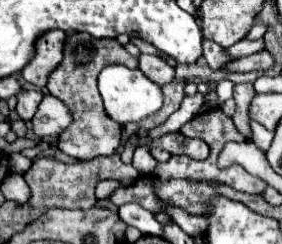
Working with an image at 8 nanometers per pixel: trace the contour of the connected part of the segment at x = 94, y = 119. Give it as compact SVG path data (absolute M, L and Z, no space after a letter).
M72 34L64 44L62 64L50 74L48 80L50 94L62 100L70 108L74 118L72 124L64 130L64 134L60 134L58 148L76 160L94 160L98 156L110 156L120 146L122 126L110 120L108 114L104 112L104 106L100 104L100 92L96 86L96 78L100 70L108 64L124 64L136 70L138 58L130 56L118 40L110 40L110 38L96 40L90 34Z

